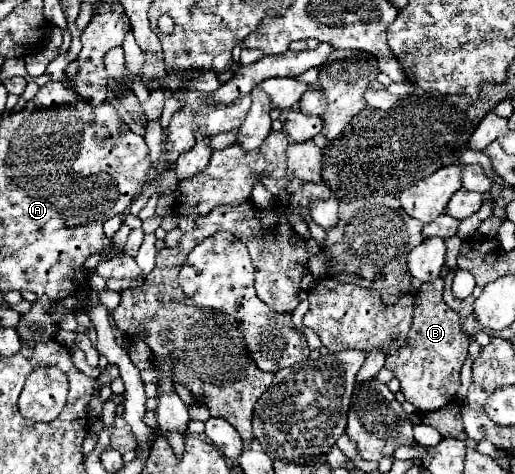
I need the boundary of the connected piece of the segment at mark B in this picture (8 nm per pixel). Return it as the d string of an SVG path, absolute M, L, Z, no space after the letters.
M442 278L424 282L420 286L414 306L414 322L406 344L396 352L390 352L384 364L384 368L394 372L394 378L400 380L400 392L404 398L420 412L432 412L452 400L460 386L460 368L466 362L470 342L460 326L460 316L456 316L456 312L444 304L442 288Z

